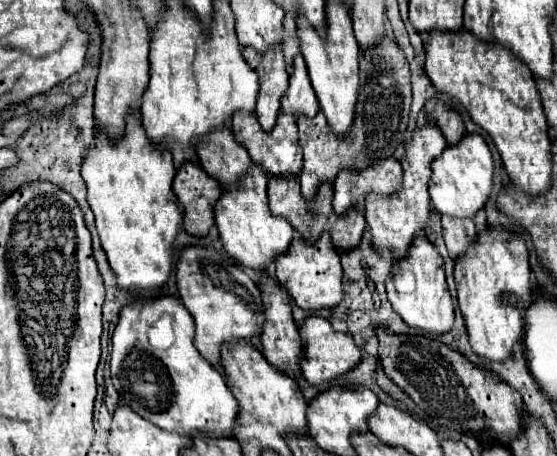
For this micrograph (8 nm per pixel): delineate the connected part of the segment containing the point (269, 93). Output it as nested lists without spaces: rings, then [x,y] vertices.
[[[275,46],[269,52],[279,54],[255,54],[251,48],[243,48],[245,62],[257,72],[259,76],[259,96],[257,96],[257,120],[265,132],[271,132],[279,110],[281,110],[281,98],[289,88],[289,74],[283,60],[281,46]]]

